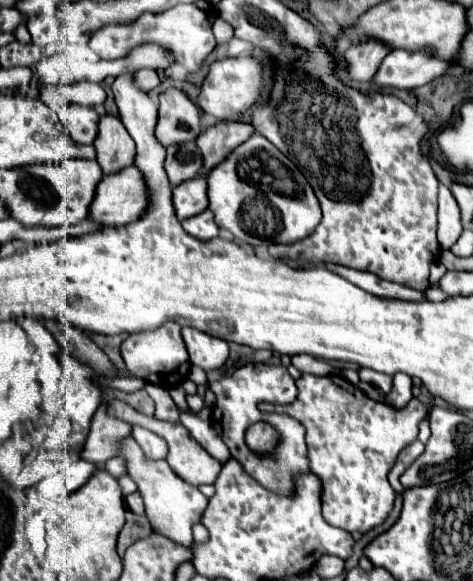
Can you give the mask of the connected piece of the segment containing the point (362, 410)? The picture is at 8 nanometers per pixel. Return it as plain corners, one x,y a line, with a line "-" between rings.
303,374
297,380
297,388
299,396
293,404
275,406
261,402
257,408
261,412
289,414
305,426
309,472
321,480
323,518
331,526
349,532
369,532
373,526
383,524
393,508
395,490
387,474
397,454
417,438
419,422
427,408
417,398
411,398
407,408
395,410
389,404
367,398
357,386
335,376

